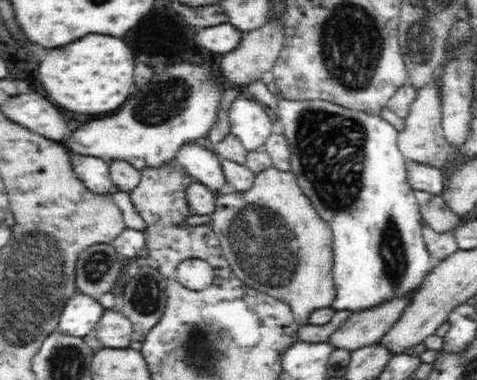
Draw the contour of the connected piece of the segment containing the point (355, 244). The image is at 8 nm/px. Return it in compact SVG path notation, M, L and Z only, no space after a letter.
M279 98L273 115L283 122L283 134L288 140L291 151L290 171L296 176L297 184L300 186L303 194L311 200L313 208L317 210L317 214L330 226L333 234L333 282L337 289L337 296L333 300L332 308L337 312L343 310L357 313L366 309L373 309L378 305L383 305L397 298L403 299L406 295L419 291L422 282L432 272L436 263L428 254L428 249L424 242L422 234L423 224L421 224L422 214L420 213L418 200L414 195L415 190L406 179L407 159L397 146L399 131L377 114L343 108L338 103L327 100L285 100Z

